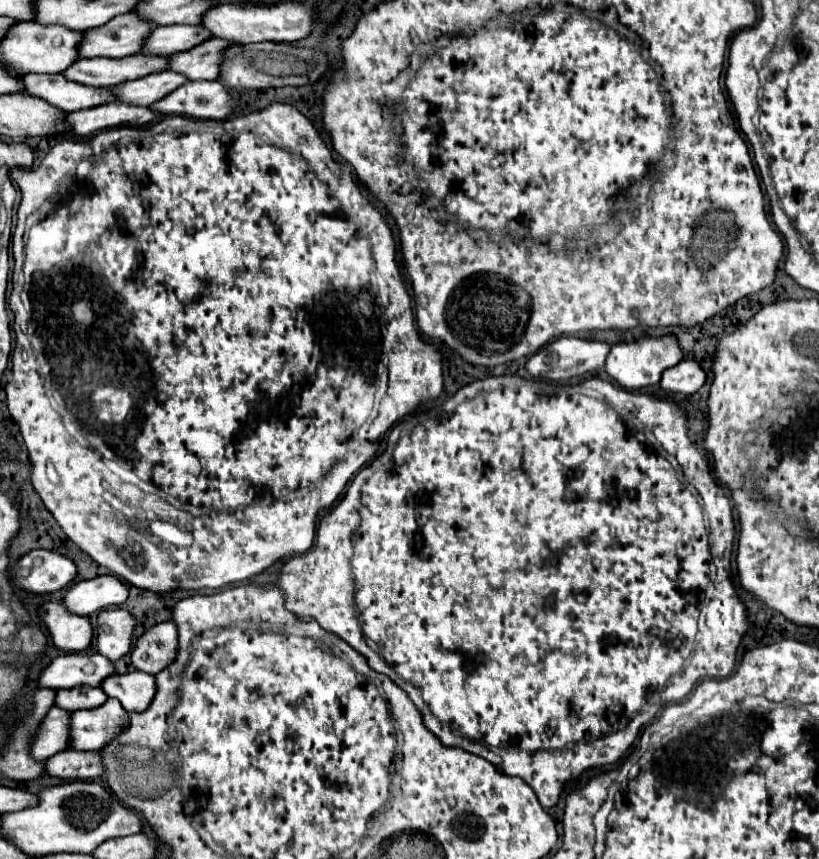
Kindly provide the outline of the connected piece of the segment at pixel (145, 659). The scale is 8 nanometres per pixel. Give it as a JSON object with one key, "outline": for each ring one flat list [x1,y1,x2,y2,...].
{"outline":[[166,621,152,627,138,639,132,651,132,665,138,671,156,675,174,661,176,653,178,653,178,629,174,627,174,621]]}

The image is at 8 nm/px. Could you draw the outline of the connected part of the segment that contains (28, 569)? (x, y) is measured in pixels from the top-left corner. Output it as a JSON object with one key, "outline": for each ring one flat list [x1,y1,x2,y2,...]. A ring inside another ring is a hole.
{"outline":[[36,549,24,555,12,569,12,579,18,587,34,593,52,593,76,577,76,565,70,557,56,551]]}

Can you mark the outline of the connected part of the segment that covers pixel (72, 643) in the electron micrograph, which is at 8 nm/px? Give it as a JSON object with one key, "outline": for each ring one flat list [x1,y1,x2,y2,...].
{"outline":[[44,603,42,621,50,629,52,643,62,651,84,651,94,637,88,617,72,613,64,603]]}

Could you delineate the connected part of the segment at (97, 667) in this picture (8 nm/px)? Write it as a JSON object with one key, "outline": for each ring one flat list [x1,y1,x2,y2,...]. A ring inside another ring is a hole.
{"outline":[[68,653,56,657,38,679,40,687,52,689,70,689,78,685,100,687,102,679,116,675,116,667,110,659,100,653,82,655,82,653]]}

